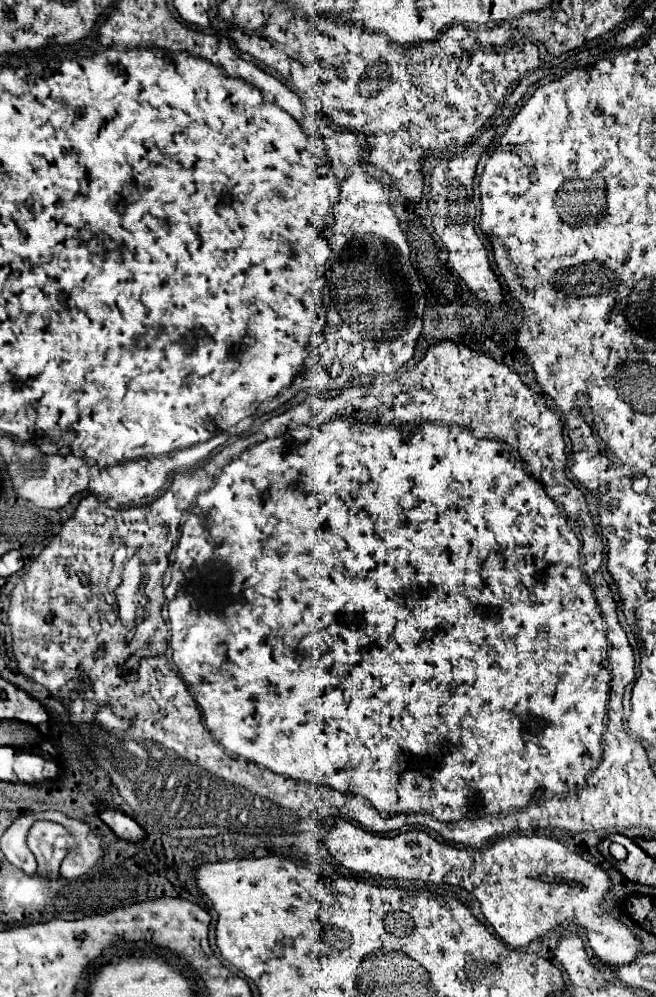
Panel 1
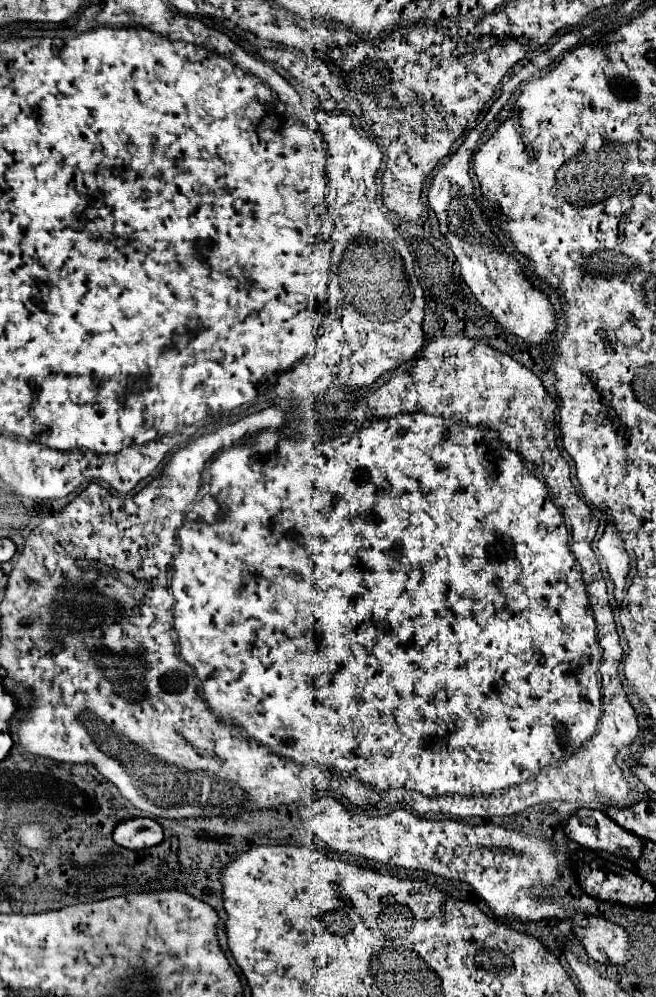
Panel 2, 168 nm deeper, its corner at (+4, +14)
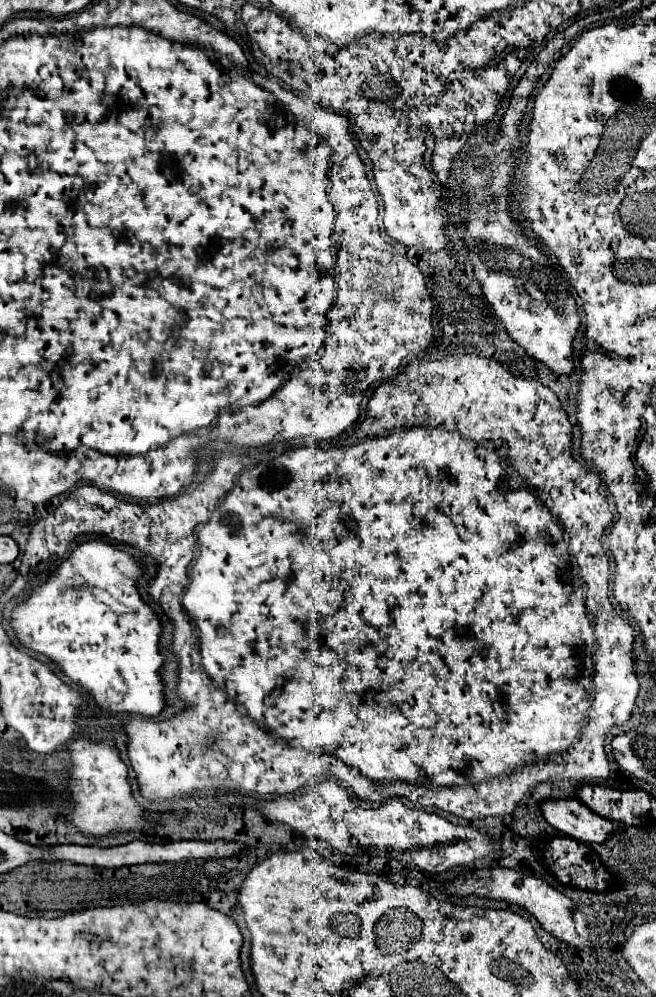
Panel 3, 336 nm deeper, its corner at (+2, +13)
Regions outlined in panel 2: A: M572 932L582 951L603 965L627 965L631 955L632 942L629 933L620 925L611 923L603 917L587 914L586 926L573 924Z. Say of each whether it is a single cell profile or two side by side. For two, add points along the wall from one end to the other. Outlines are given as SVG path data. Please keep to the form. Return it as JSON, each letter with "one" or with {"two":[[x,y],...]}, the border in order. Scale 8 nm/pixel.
{"A":"one"}

